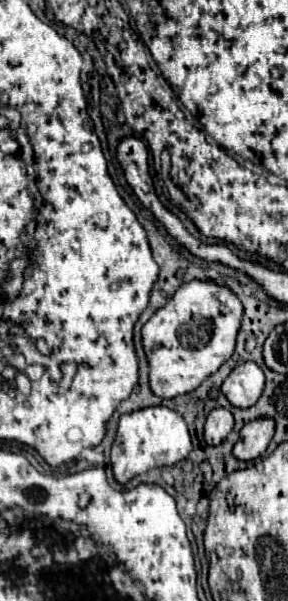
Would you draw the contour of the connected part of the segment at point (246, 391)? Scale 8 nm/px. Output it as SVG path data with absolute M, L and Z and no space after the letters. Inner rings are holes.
M243 362L231 370L221 390L237 408L253 406L265 388L265 374L255 362Z

